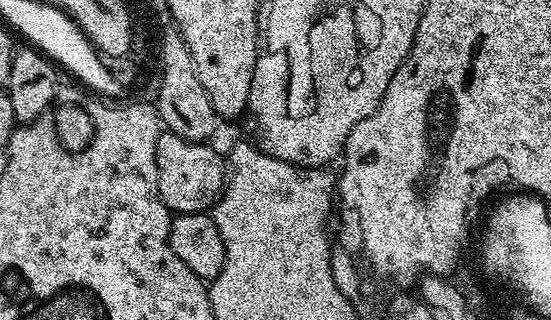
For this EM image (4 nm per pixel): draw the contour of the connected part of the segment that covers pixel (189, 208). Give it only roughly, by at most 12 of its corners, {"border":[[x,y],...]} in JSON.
{"border":[[167,131],[156,144],[158,192],[173,214],[208,213],[226,161]]}

